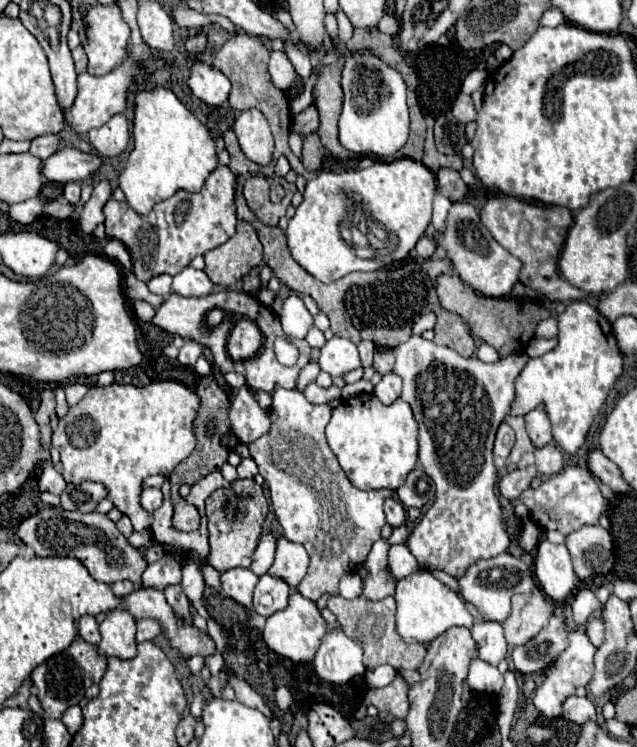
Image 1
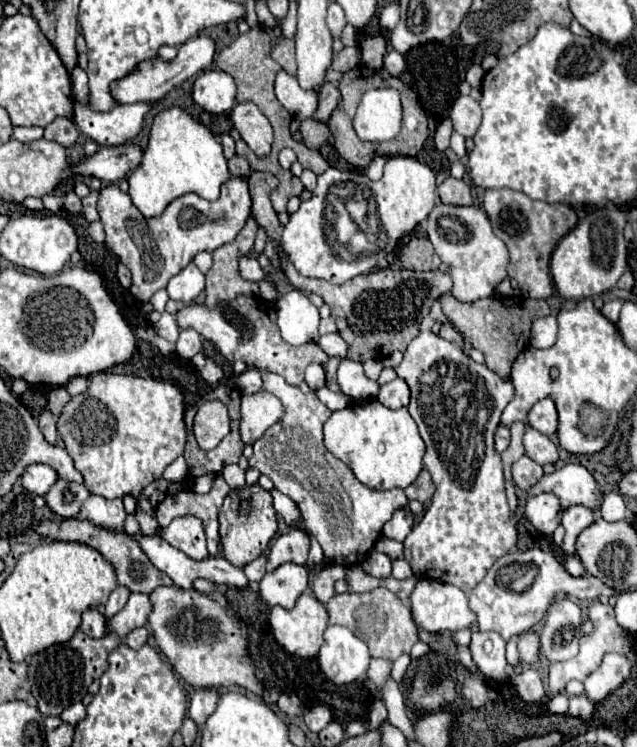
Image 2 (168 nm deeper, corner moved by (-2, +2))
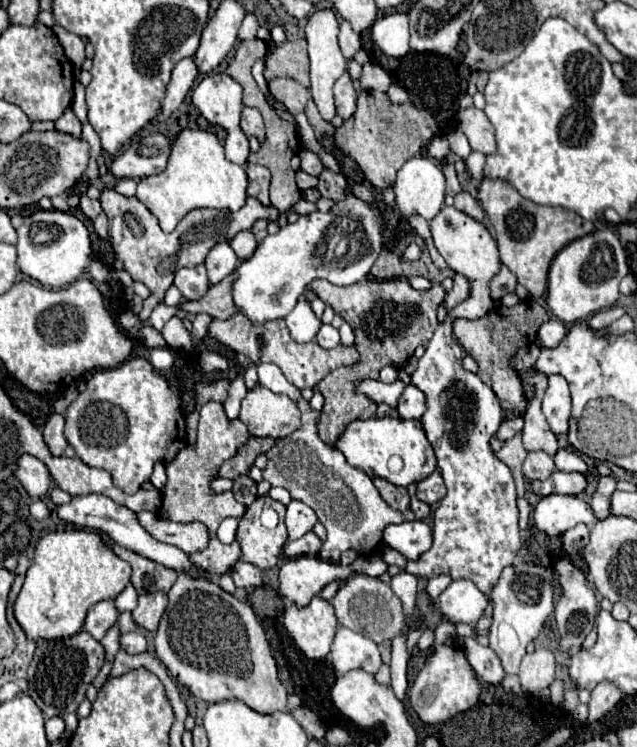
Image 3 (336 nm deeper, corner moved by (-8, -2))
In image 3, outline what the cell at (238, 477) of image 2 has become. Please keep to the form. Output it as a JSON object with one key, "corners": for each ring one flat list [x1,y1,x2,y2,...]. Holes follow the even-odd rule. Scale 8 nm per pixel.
{"corners":[[239,476,237,480,233,480,233,494,237,502,249,506,249,502,257,498,257,484,249,476]]}

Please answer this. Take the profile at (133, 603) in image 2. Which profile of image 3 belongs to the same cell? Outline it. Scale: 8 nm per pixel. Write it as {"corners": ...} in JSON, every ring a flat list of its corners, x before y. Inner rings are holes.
{"corners":[[163,592,145,594,145,596,139,596,139,604,131,614,139,628,155,632,165,608,167,608,167,596]]}

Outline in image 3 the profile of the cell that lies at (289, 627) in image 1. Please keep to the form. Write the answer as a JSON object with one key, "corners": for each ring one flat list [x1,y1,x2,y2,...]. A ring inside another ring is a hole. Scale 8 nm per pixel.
{"corners":[[315,596,305,608,289,604,283,612,283,626,307,658,321,660,331,650,337,618,331,602]]}

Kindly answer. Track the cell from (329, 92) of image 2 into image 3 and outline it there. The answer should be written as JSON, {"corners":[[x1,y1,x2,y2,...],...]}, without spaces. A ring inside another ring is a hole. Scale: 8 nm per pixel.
{"corners":[[345,72,333,86,335,92,335,108,337,108,337,116,341,116,343,120,349,120,355,112,355,100,357,100,357,92,351,86,351,76]]}

